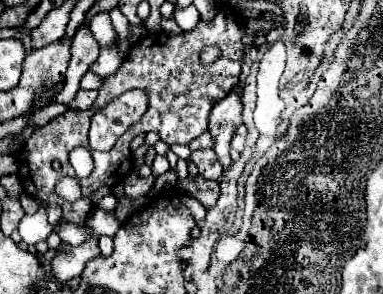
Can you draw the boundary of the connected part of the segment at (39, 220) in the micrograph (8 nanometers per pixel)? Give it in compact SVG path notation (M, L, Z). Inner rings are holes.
M41 206L39 212L35 214L25 214L19 222L19 234L27 234L29 236L29 244L37 244L37 238L31 238L33 234L49 234L53 228L51 224L47 222L47 214L45 214L45 208Z

